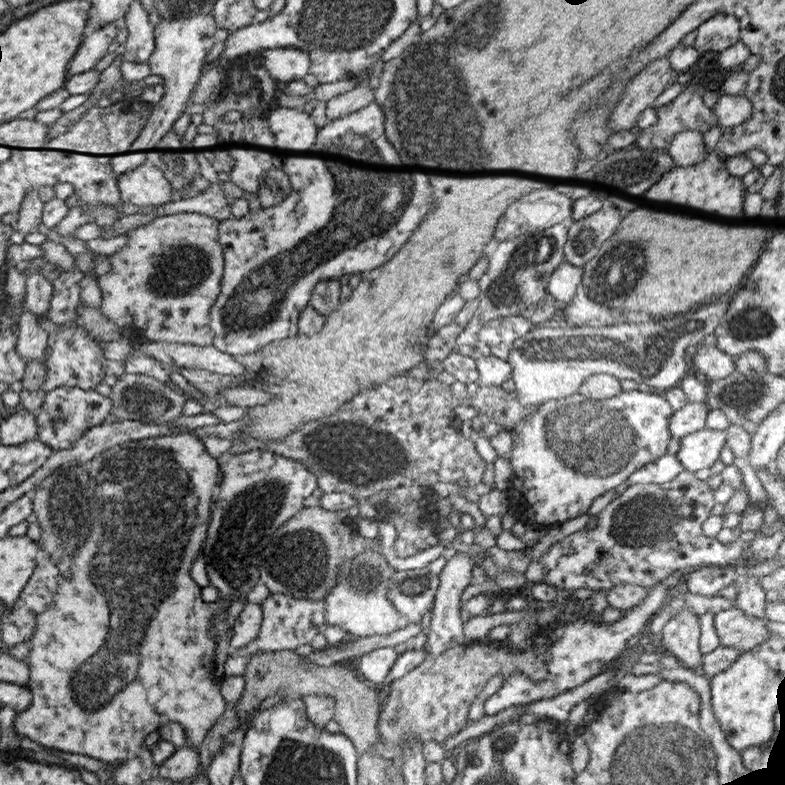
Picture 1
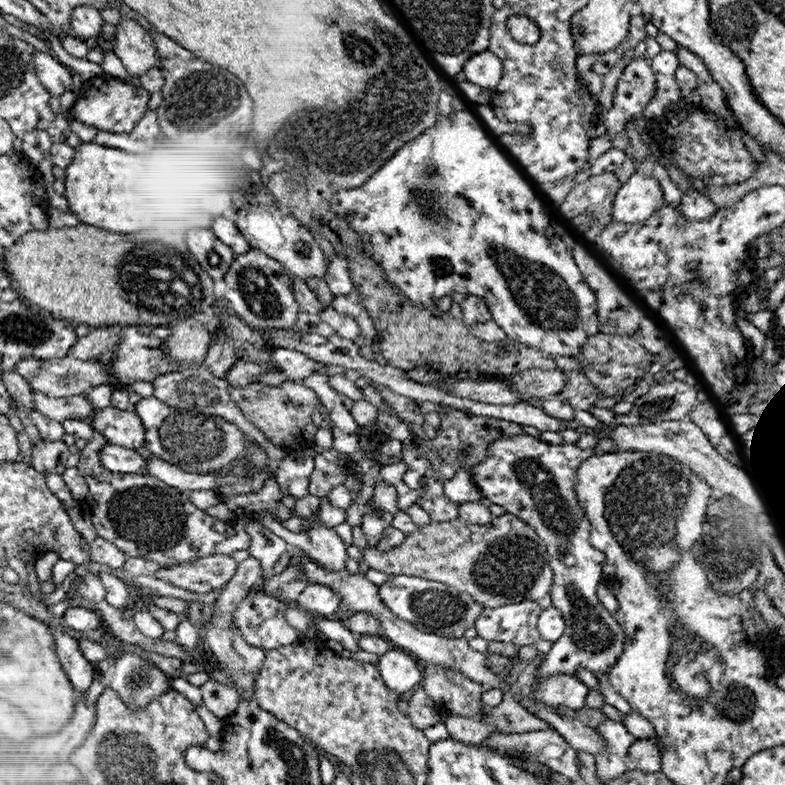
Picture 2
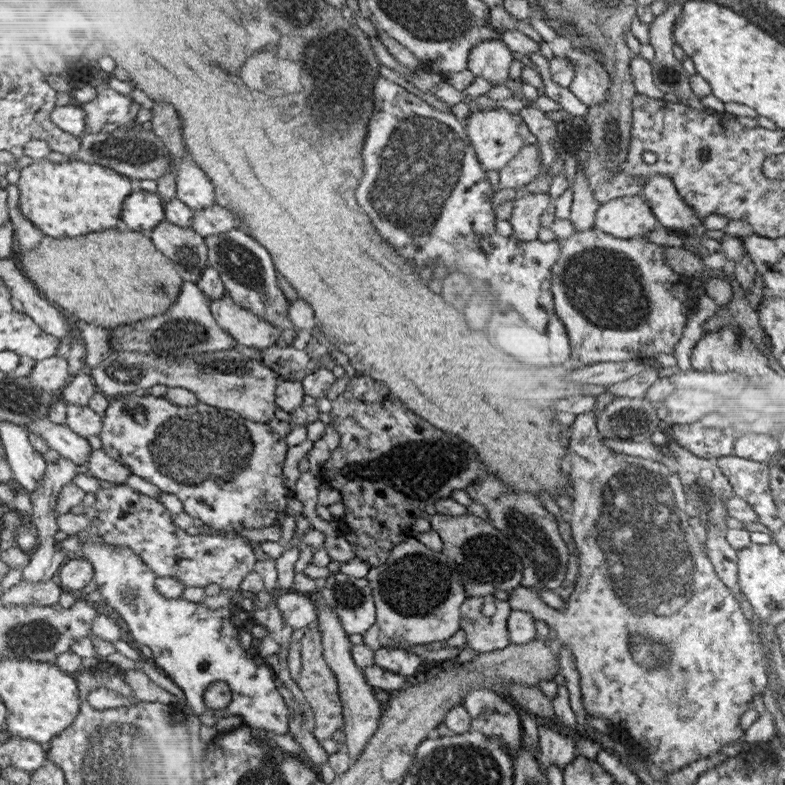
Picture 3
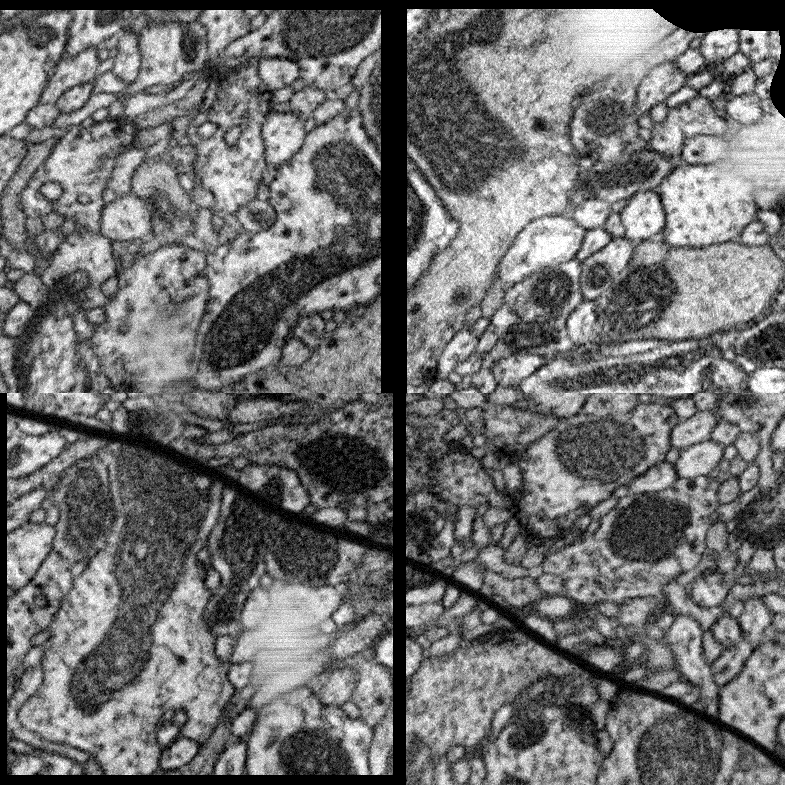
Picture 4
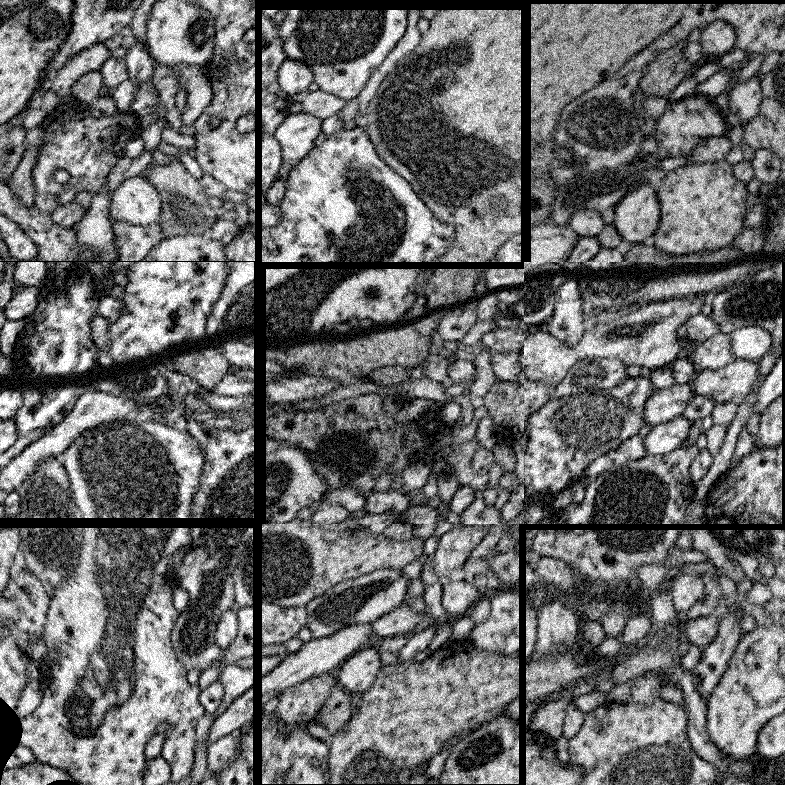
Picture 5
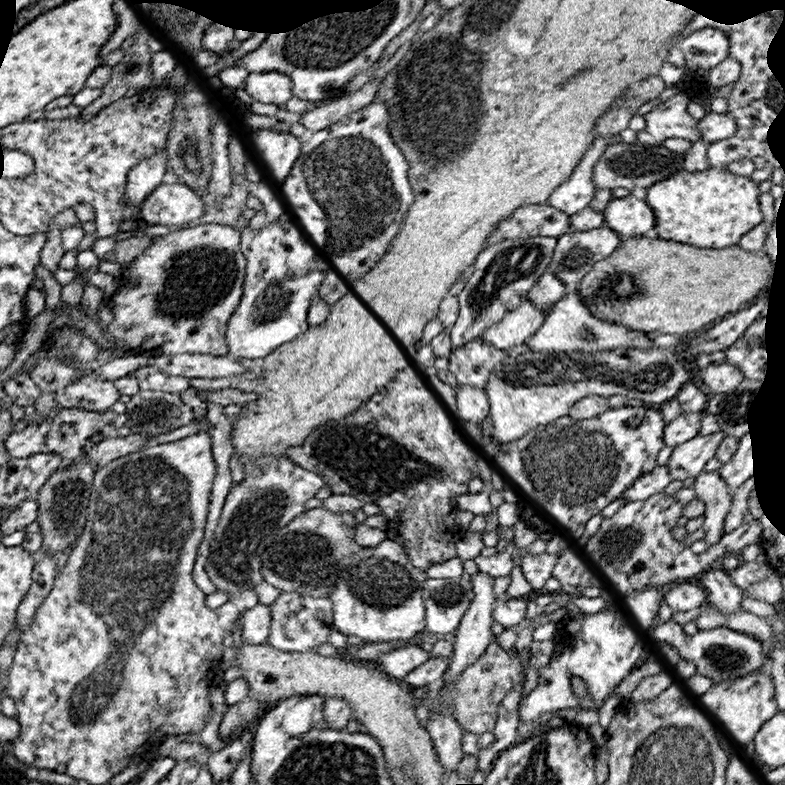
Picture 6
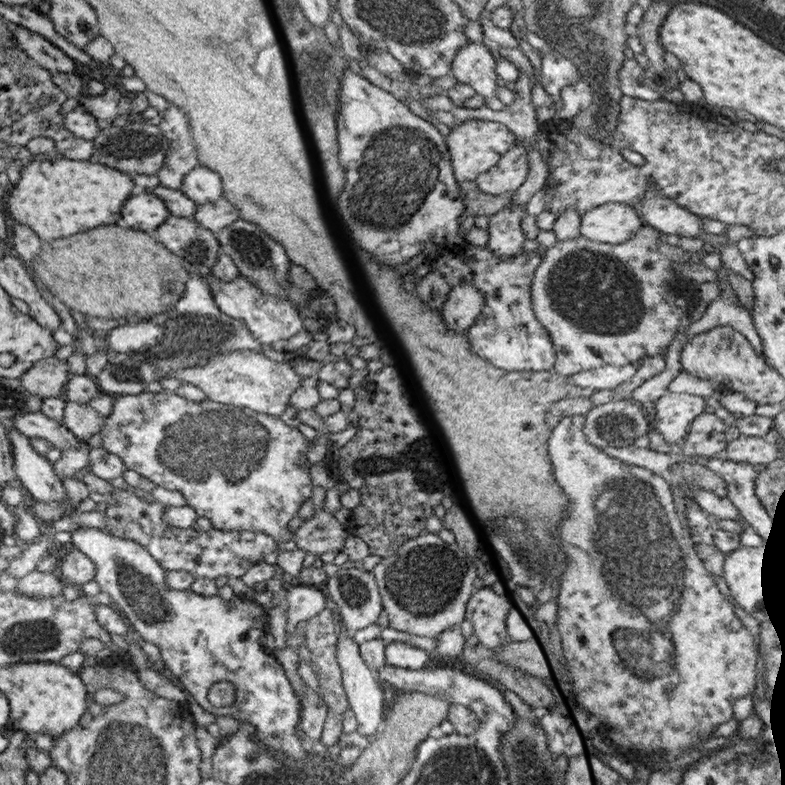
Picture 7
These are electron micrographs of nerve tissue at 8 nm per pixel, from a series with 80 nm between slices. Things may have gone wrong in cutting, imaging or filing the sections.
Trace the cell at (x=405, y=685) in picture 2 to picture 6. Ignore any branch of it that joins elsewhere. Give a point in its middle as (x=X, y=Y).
(x=401, y=662)

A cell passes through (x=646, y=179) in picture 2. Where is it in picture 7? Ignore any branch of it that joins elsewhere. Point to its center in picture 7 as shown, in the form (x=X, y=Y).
(x=612, y=224)

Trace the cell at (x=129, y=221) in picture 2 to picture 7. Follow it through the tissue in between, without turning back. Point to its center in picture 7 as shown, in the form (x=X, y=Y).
(x=57, y=199)

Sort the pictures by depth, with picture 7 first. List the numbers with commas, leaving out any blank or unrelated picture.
7, 3, 6, 1, 4, 5, 2

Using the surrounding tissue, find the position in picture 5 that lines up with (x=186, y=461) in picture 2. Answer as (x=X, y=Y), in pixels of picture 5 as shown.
(x=596, y=444)

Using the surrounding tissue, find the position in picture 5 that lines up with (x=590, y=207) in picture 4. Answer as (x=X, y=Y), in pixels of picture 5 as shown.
(x=587, y=212)

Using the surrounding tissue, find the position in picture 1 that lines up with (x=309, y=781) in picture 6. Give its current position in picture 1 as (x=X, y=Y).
(x=297, y=782)

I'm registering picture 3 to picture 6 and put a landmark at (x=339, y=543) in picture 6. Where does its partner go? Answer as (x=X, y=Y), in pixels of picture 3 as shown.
(x=455, y=548)

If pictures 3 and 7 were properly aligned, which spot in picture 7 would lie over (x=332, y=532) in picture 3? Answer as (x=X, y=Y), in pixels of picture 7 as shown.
(x=348, y=526)

